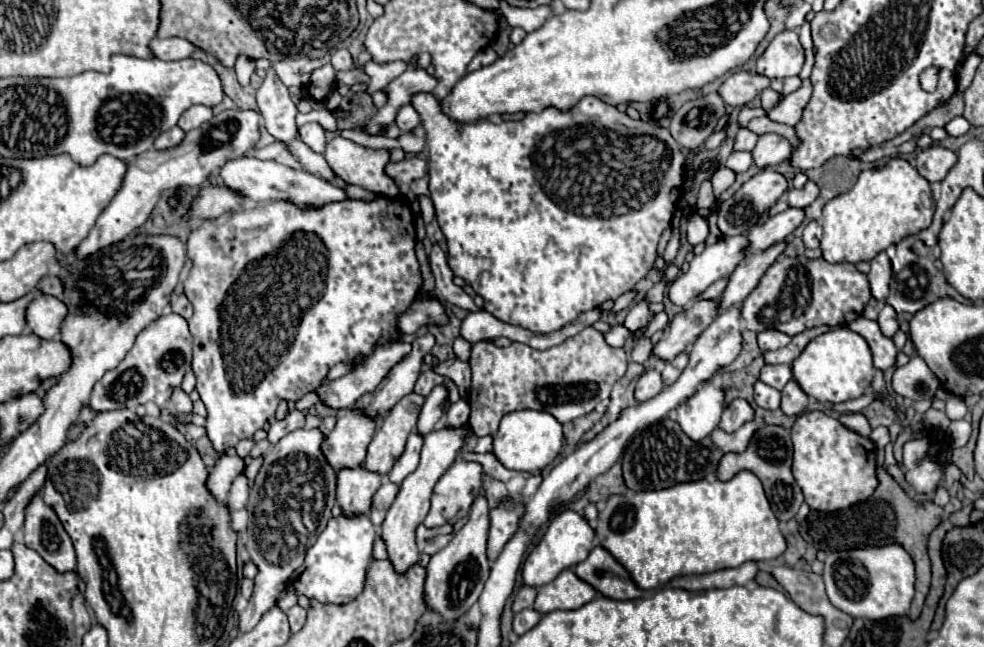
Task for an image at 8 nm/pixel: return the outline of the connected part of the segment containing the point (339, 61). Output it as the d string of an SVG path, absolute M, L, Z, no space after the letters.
M337 49L331 53L331 65L337 69L337 71L345 71L345 69L353 69L353 57L347 49Z

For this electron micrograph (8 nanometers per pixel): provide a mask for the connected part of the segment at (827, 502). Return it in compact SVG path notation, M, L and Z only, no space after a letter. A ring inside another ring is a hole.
M821 411L801 413L791 429L791 437L795 447L793 475L811 511L847 509L853 503L865 501L877 489L875 445L871 439L865 439L849 431L837 419ZM869 453L871 453L871 463L869 463Z

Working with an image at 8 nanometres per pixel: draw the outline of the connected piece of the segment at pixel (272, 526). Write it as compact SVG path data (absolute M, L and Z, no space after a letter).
M295 429L263 457L247 503L247 549L257 565L257 575L253 579L253 595L239 615L239 631L251 631L261 615L277 603L277 597L289 585L291 575L303 565L307 549L331 519L331 509L337 503L337 473L321 451L323 439L325 435L319 429Z

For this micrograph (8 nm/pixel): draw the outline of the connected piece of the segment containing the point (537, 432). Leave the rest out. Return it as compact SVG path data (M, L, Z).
M515 411L503 417L499 431L493 435L493 453L497 459L507 467L515 471L541 471L545 465L549 465L563 449L563 427L561 423L541 411Z

